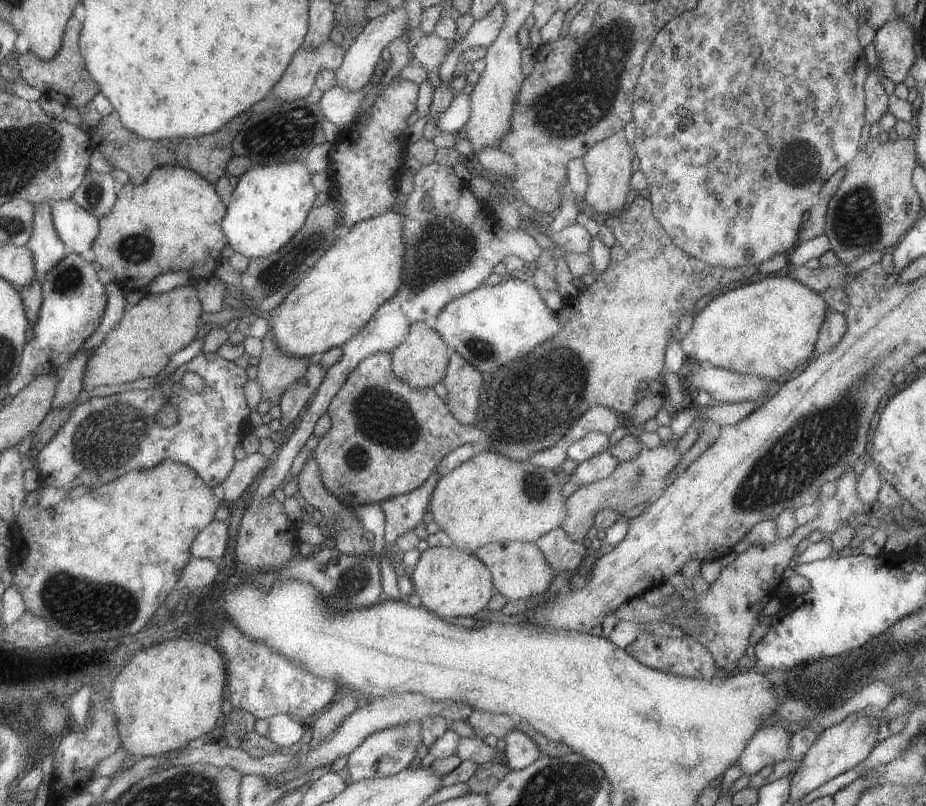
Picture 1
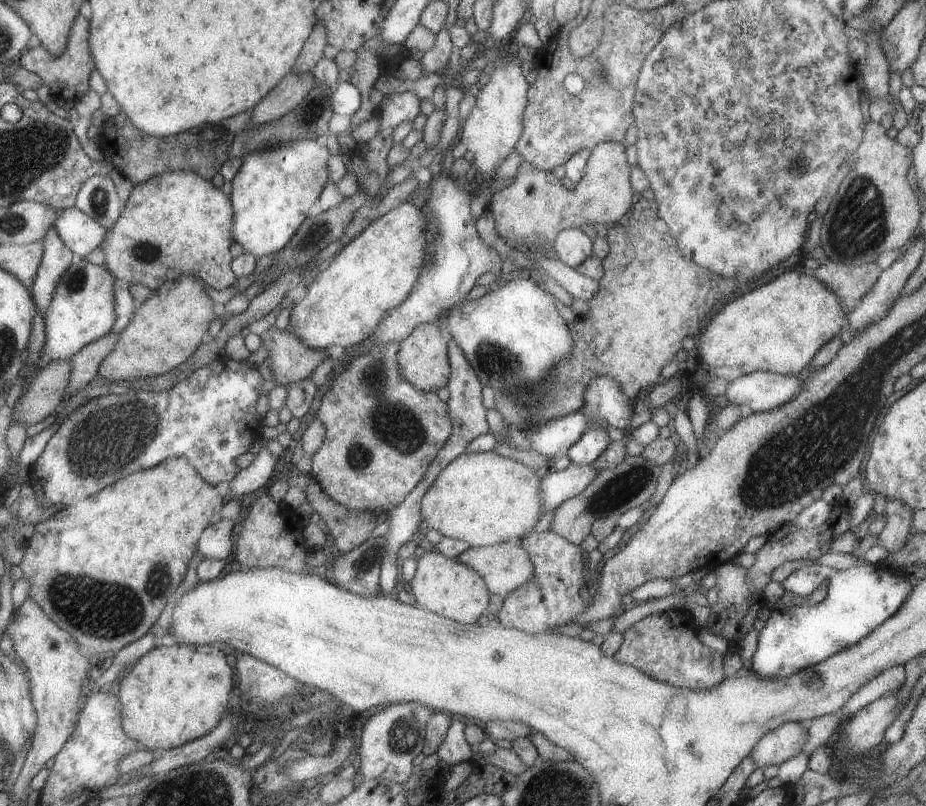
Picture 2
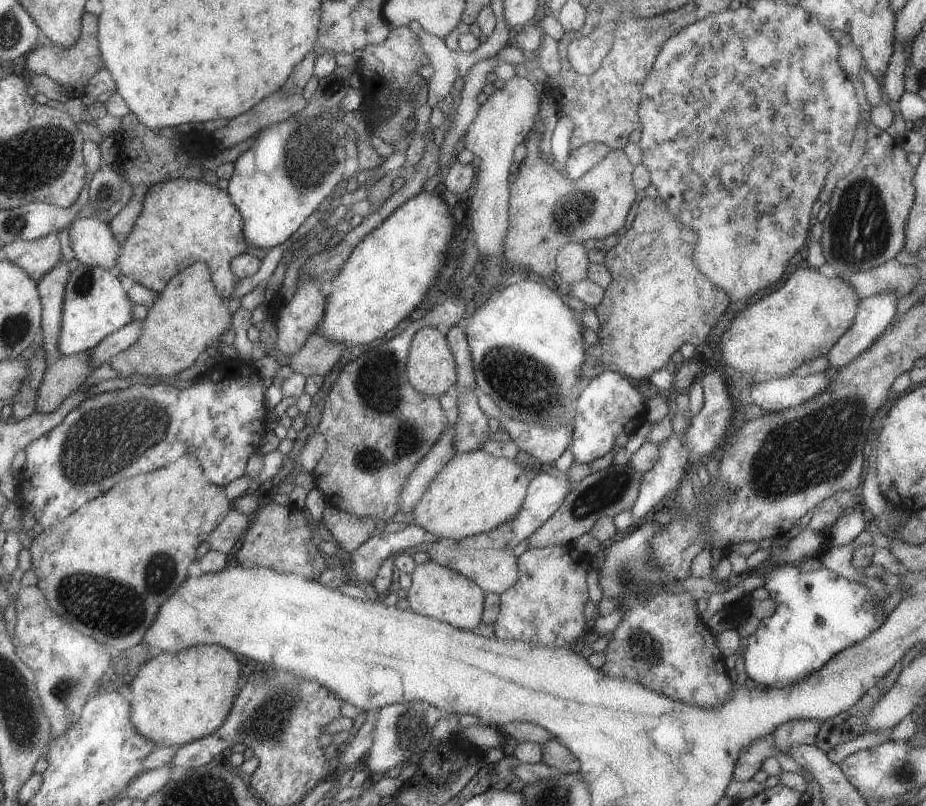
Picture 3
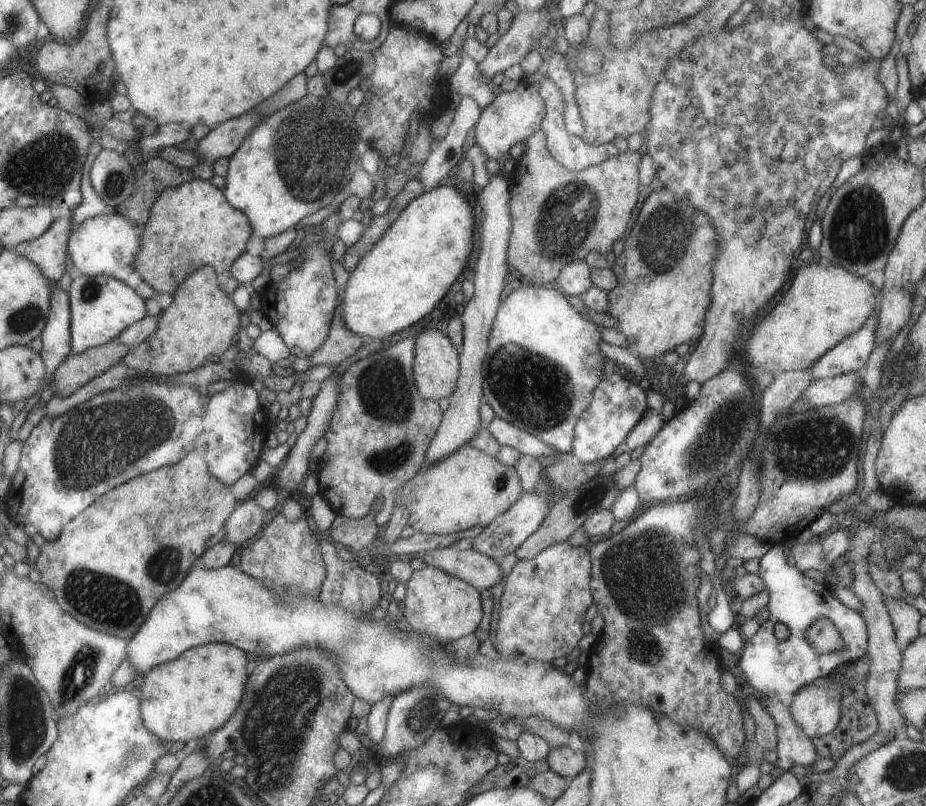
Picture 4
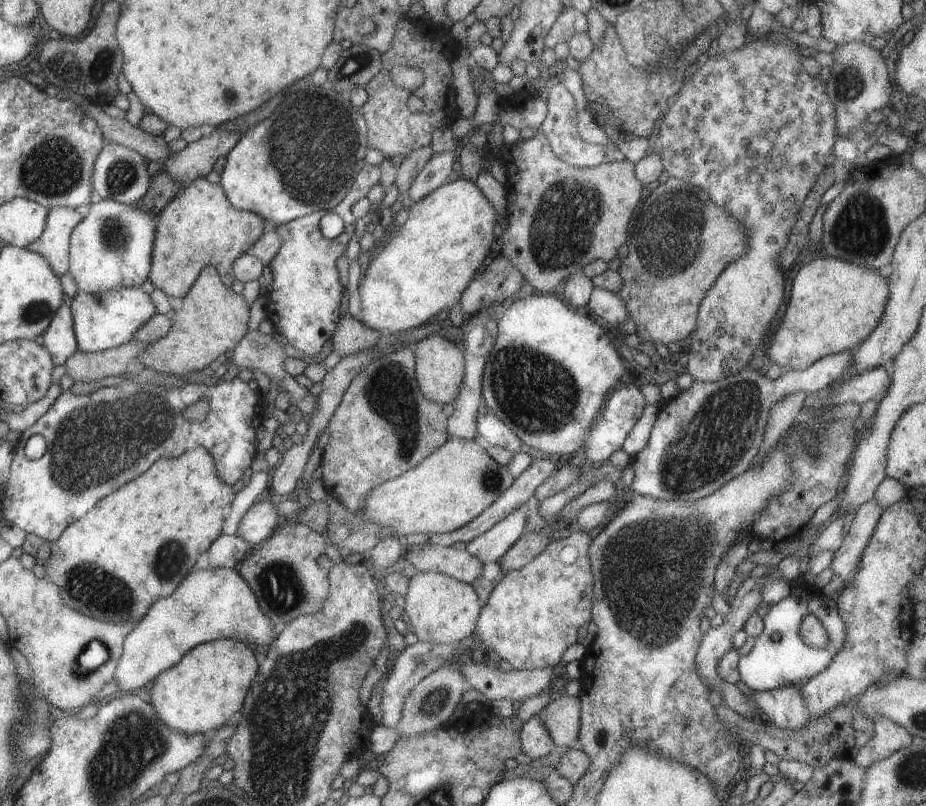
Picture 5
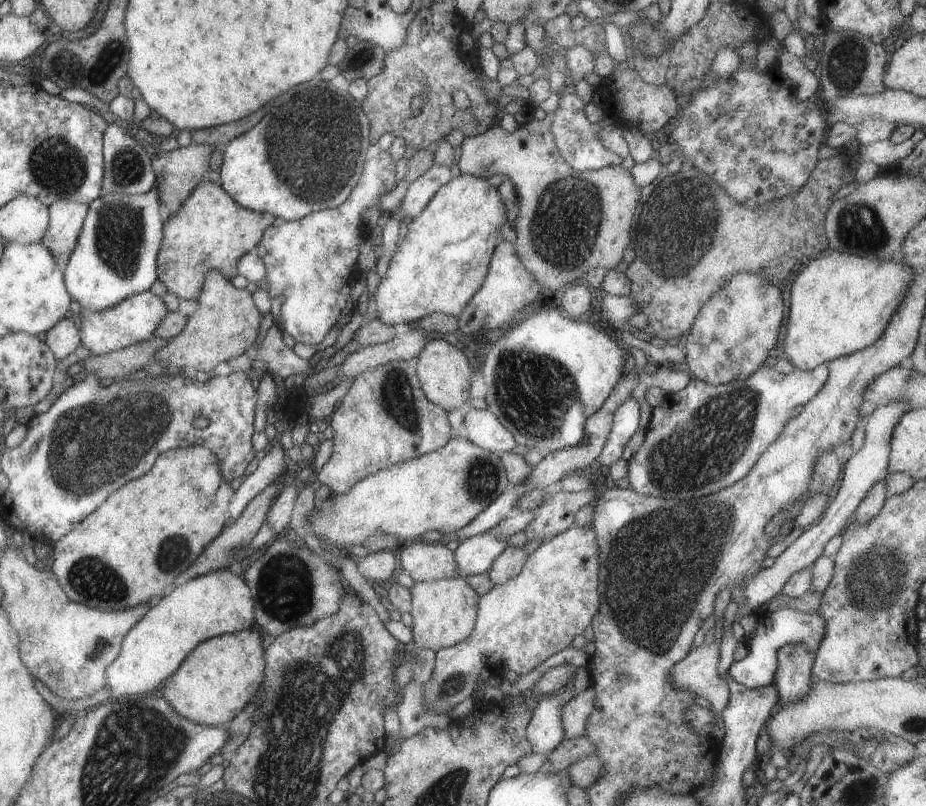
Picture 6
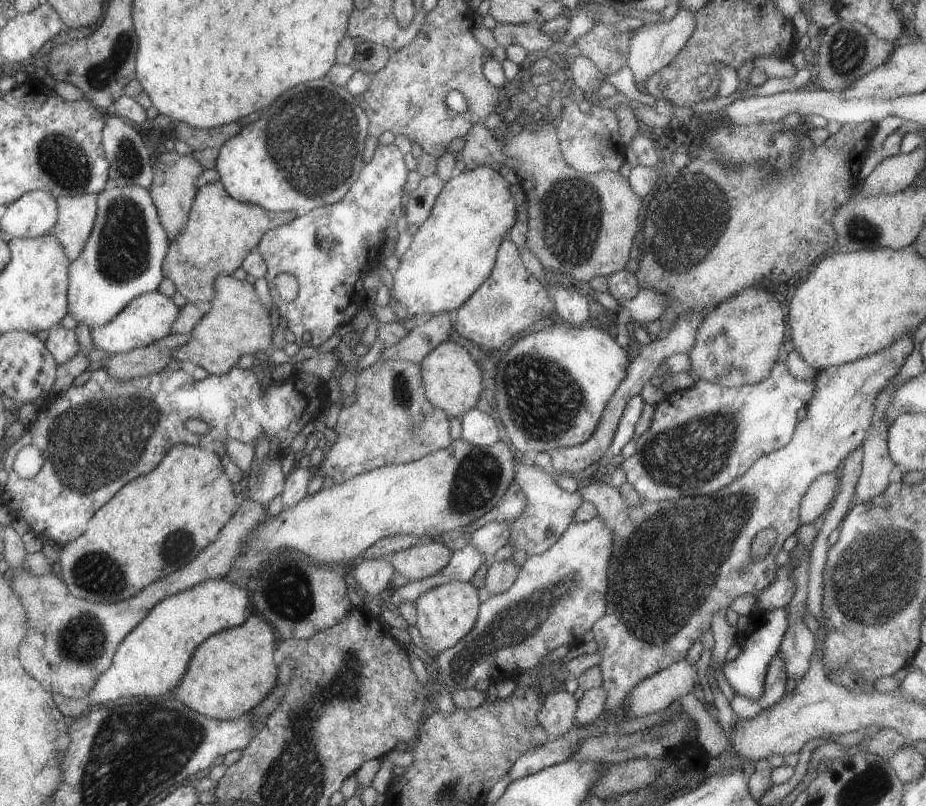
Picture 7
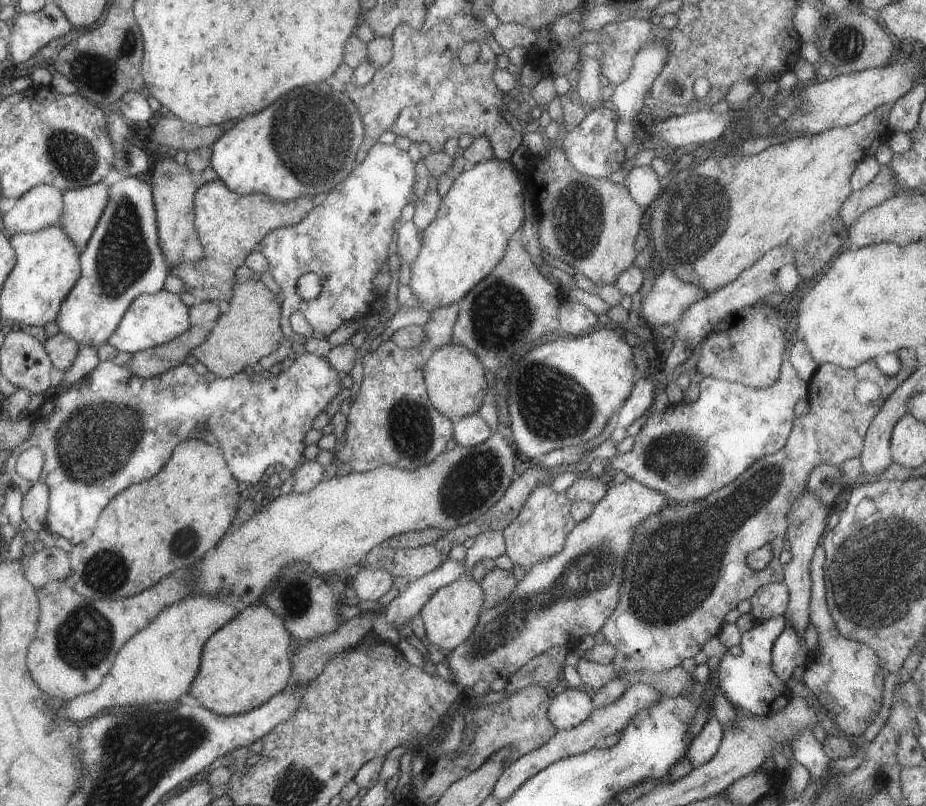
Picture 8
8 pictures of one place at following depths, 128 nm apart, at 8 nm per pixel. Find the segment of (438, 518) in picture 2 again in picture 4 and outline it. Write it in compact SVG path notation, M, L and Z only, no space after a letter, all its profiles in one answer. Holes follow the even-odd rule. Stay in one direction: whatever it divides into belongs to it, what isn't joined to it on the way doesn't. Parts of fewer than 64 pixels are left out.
M468 443L457 448L447 456L443 456L439 462L431 464L425 470L418 470L415 476L411 476L407 482L401 484L401 488L395 494L394 506L405 506L407 508L407 525L414 532L447 535L455 532L463 532L467 528L475 526L487 526L495 516L505 512L515 500L523 493L519 485L519 478L515 468L505 466L495 457L487 456L484 452L477 450Z

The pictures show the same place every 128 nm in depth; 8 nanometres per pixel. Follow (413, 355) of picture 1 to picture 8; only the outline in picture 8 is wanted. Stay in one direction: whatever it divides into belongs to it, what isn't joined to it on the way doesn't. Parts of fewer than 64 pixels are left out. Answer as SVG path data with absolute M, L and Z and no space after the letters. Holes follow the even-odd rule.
M447 344L436 348L425 361L423 378L433 408L449 418L476 414L487 389L481 361L463 345Z

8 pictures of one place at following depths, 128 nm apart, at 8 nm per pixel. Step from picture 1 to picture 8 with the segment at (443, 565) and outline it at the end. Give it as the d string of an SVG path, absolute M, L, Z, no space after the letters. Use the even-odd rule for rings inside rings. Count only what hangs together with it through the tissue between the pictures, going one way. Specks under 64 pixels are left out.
M471 577L453 580L438 588L421 607L420 617L424 624L427 640L446 653L457 644L465 643L471 636L484 601L483 590Z

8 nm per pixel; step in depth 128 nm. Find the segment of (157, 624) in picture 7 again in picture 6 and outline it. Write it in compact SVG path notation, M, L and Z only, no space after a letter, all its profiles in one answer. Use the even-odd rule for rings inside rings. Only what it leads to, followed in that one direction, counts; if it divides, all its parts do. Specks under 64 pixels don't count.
M213 570L193 577L156 600L123 637L119 656L105 670L110 700L145 694L161 688L181 666L185 657L204 640L249 630L253 624L253 601L245 581L229 570Z

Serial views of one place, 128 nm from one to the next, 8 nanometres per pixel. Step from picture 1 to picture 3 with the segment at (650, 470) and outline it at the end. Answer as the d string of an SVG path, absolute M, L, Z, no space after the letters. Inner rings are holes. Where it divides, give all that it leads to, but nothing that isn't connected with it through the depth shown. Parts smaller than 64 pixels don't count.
M632 464L611 465L600 471L584 476L579 482L572 483L571 490L563 498L559 508L533 534L528 536L528 548L543 548L551 545L573 544L581 534L589 533L593 523L603 516L613 518L622 510L631 508L643 474L633 470Z

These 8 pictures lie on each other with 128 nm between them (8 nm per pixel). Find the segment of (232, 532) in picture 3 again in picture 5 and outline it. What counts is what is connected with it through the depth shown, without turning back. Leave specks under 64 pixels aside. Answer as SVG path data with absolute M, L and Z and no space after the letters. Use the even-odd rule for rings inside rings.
M271 498L259 499L239 520L236 535L255 546L275 532L279 516Z

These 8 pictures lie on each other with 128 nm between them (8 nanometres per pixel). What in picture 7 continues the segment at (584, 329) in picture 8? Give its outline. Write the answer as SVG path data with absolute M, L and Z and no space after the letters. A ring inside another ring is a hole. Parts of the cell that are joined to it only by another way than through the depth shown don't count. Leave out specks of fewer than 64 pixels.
M575 286L565 289L558 288L552 295L554 302L555 319L579 326L587 322L589 318L589 302L583 294L577 292Z

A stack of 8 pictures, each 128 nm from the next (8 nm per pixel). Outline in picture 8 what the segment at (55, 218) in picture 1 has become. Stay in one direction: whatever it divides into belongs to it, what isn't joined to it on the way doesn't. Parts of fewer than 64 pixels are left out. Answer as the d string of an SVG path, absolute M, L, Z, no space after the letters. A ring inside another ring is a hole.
M124 177L107 186L107 204L97 221L85 248L79 255L79 278L69 290L59 306L57 318L53 320L59 333L69 336L79 346L96 348L107 342L107 338L115 332L117 324L125 314L125 310L137 296L152 295L163 288L163 281L168 275L168 266L157 244L156 212L153 202L152 188L143 180L135 177Z

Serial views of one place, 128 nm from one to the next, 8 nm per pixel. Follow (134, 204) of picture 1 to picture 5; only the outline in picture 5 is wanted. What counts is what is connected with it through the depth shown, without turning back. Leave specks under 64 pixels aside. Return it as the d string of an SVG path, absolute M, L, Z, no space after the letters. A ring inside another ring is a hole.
M199 177L182 188L157 214L149 280L168 296L183 298L203 267L213 266L225 286L233 282L233 261L264 232L265 218L233 208L221 185Z

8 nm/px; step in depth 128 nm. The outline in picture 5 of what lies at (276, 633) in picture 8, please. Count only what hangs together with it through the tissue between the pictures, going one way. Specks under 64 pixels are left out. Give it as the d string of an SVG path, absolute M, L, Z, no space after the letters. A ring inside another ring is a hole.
M221 639L201 643L185 652L175 666L154 678L149 702L155 716L167 728L183 734L208 735L239 714L255 674L257 662L245 642Z

